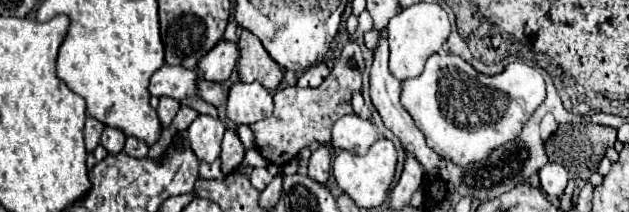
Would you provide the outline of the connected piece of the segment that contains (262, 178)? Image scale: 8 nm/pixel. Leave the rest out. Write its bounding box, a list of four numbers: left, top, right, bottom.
[250,167,272,191]

